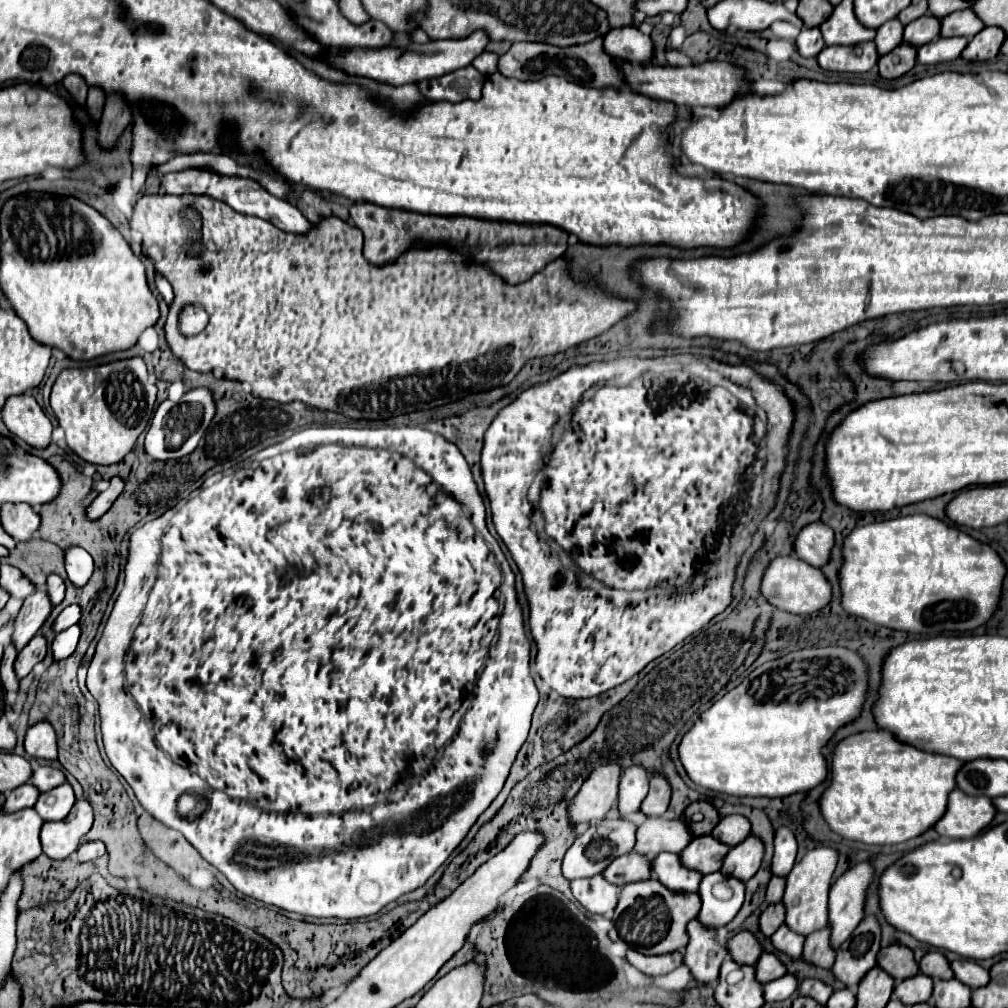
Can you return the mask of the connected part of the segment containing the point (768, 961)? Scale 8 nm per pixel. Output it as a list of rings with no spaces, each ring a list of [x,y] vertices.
[[[761,954],[759,960],[755,962],[755,978],[761,984],[771,982],[773,978],[781,978],[783,974],[785,974],[785,966],[779,962],[775,954]]]

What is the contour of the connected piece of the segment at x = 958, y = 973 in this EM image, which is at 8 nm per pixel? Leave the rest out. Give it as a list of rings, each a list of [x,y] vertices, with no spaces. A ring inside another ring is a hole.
[[[955,960],[955,962],[951,962],[951,970],[953,970],[955,978],[959,982],[967,984],[969,988],[979,988],[989,982],[989,972],[973,960]]]

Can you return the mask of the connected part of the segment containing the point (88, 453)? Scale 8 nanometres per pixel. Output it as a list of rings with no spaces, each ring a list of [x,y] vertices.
[[[141,356],[111,364],[65,368],[51,388],[51,408],[65,430],[67,446],[91,464],[115,464],[133,448],[137,436],[153,418],[157,386],[149,382]]]

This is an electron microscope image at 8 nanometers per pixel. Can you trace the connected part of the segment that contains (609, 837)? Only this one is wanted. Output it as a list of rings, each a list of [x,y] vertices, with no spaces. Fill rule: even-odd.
[[[605,818],[595,824],[591,824],[575,842],[573,846],[565,852],[561,870],[563,876],[573,882],[577,878],[593,878],[595,874],[601,874],[617,856],[627,854],[633,850],[635,844],[635,824],[629,820],[621,818]]]

